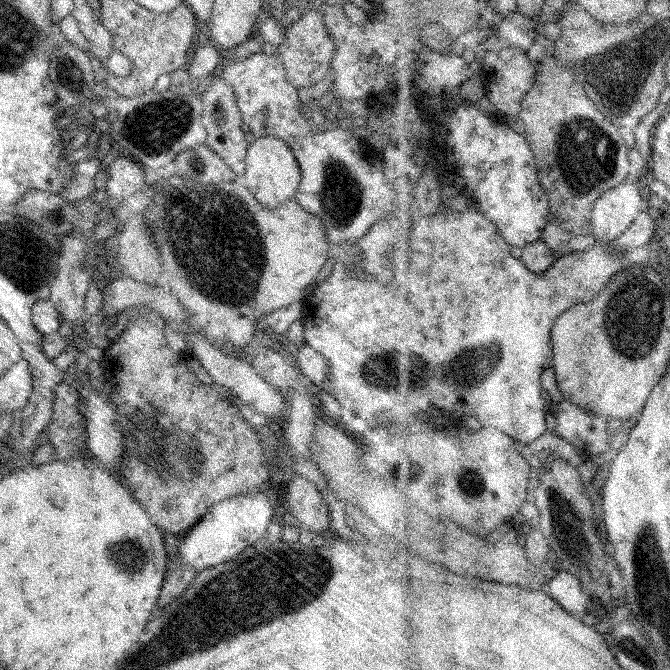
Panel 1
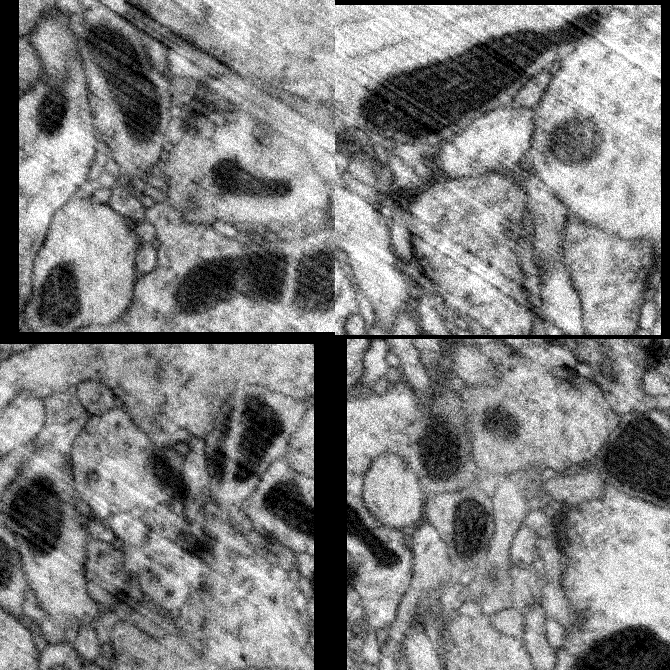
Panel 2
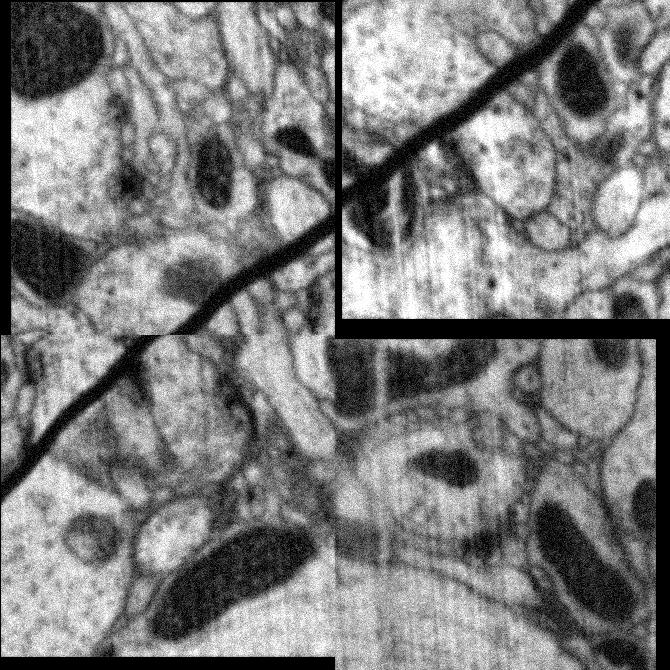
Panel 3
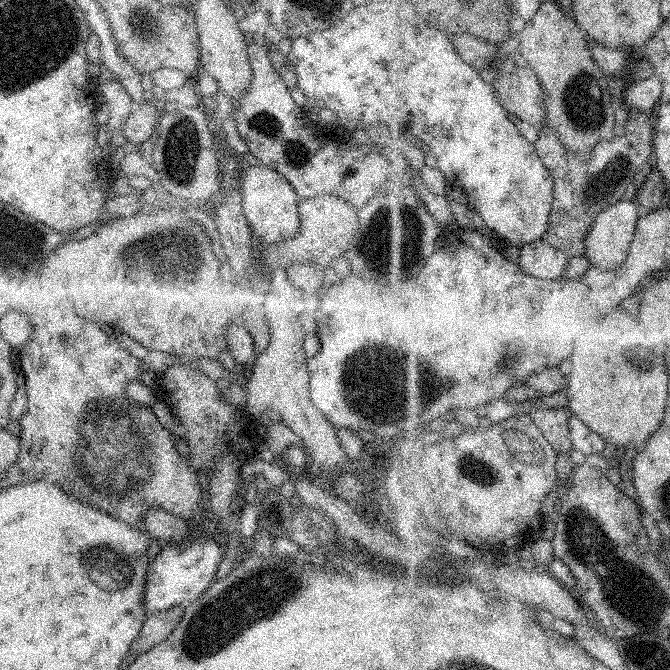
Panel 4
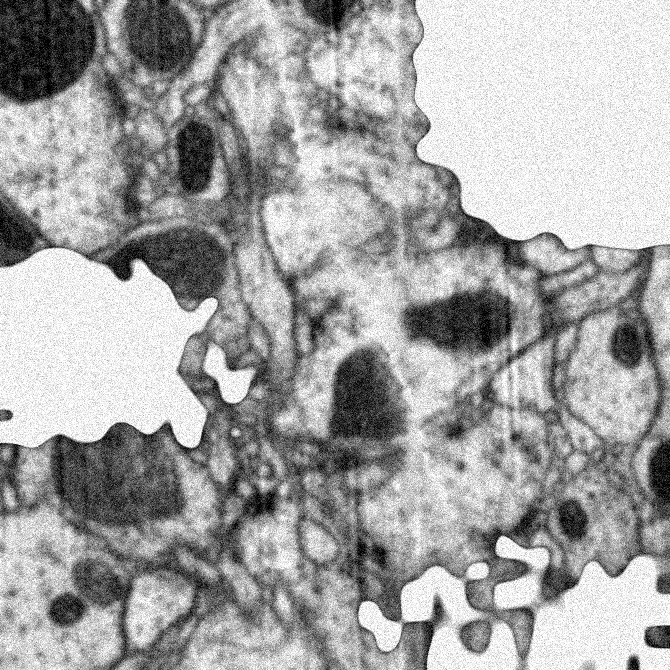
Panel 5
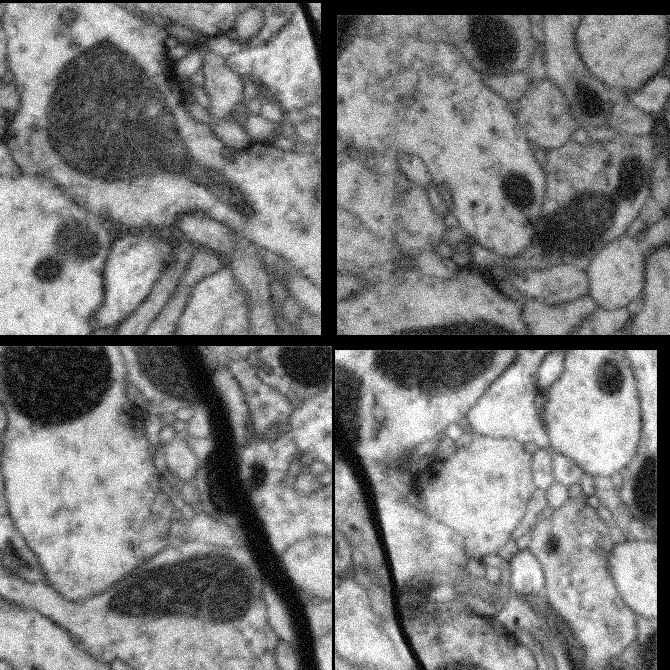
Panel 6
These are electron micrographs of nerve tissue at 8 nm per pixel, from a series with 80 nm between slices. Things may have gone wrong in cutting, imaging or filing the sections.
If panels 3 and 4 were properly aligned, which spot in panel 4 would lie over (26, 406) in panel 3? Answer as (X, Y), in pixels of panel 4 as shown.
(21, 405)

